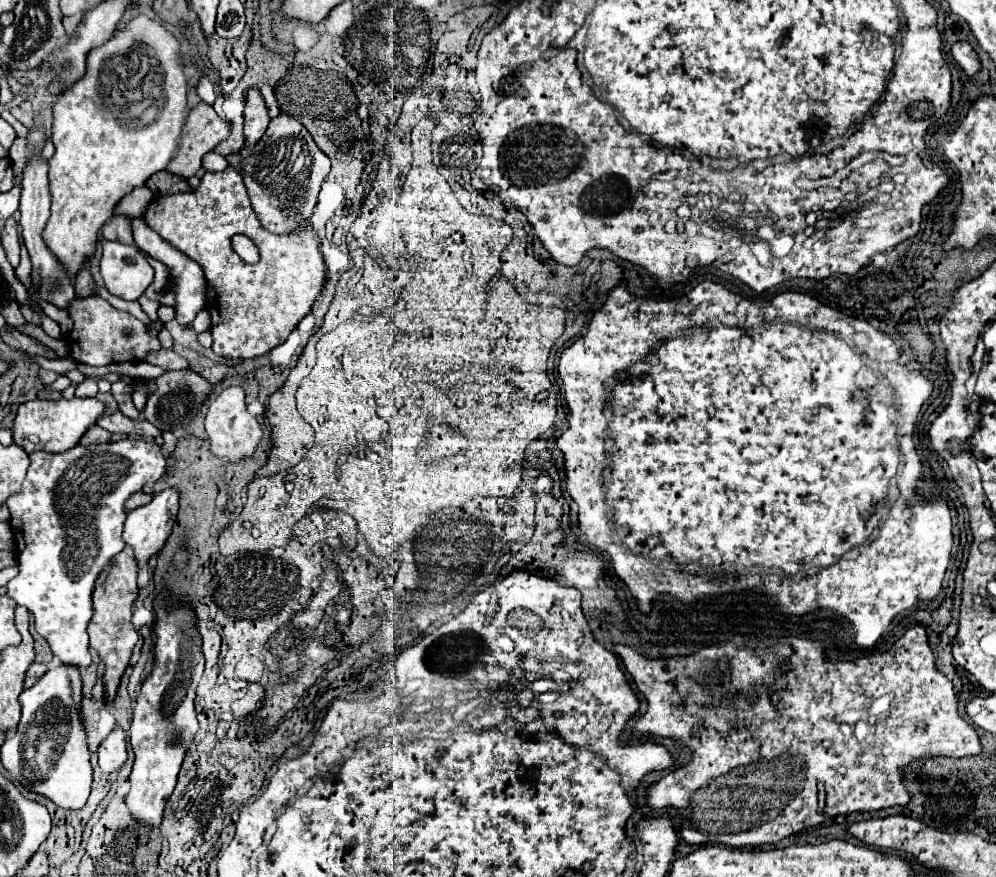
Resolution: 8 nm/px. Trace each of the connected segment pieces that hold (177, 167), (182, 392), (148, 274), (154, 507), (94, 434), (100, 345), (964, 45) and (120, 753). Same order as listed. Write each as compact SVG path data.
M198 102L194 108L190 108L182 148L178 150L178 156L174 156L168 172L182 178L194 176L202 168L202 156L226 140L230 132L232 124L226 118L218 116L210 104Z
M186 368L186 370L168 370L162 376L156 378L156 390L154 394L148 398L146 408L144 408L144 416L148 422L152 422L154 426L158 426L160 430L176 430L176 428L184 428L188 426L202 410L208 392L210 392L212 384L198 372Z
M108 240L102 242L100 274L104 278L104 286L124 300L138 300L154 278L152 266L136 246Z
M168 486L162 492L154 494L148 504L144 504L144 506L140 506L128 514L126 524L124 524L124 540L130 548L134 548L134 558L138 562L138 566L144 566L150 560L150 556L154 556L162 550L166 538L172 532L172 524L176 520L178 498L180 498L180 492L172 486Z
M92 426L84 436L82 436L82 440L80 440L80 444L84 444L84 446L88 446L88 444L100 444L100 442L110 442L110 432L108 430L104 430L104 428L100 428L100 426Z
M98 294L86 298L74 298L66 308L74 322L74 330L70 332L66 344L70 350L70 358L88 366L106 366L112 362L126 360L144 360L150 350L158 350L158 338L152 338L148 326L144 326L138 318L128 312L116 310L108 300Z
M956 42L952 46L952 56L954 60L958 62L958 66L968 74L968 76L974 76L978 70L980 70L980 62L978 62L978 56L976 52L972 50L972 46L968 42Z
M116 728L114 732L110 732L110 736L100 744L98 748L98 766L102 768L102 772L118 772L128 754L126 754L126 734L122 728Z

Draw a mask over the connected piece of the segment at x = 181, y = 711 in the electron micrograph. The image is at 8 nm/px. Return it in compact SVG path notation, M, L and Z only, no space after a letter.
M160 594L154 602L156 610L156 648L154 668L144 680L140 696L136 698L134 718L130 724L130 744L136 760L130 774L130 792L126 806L136 824L146 830L158 828L164 818L164 806L176 786L186 750L190 748L194 734L198 732L198 718L194 710L194 690L204 672L204 654L200 650L200 636L196 632L194 612L174 604L170 612L164 604L166 594Z

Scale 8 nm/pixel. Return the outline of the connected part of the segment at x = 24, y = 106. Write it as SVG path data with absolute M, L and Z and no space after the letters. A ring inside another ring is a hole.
M26 100L26 102L22 102L22 104L18 104L18 106L14 106L14 108L10 108L10 112L12 112L12 116L16 118L16 120L20 120L24 126L30 126L30 122L32 122L32 104Z

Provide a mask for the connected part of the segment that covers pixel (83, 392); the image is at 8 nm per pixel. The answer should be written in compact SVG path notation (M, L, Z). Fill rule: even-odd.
M86 378L82 383L76 386L75 396L85 398L94 397L98 394L98 385L95 379Z

